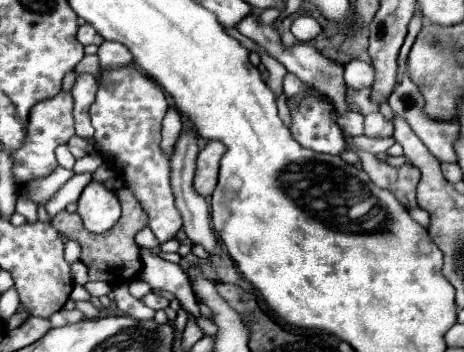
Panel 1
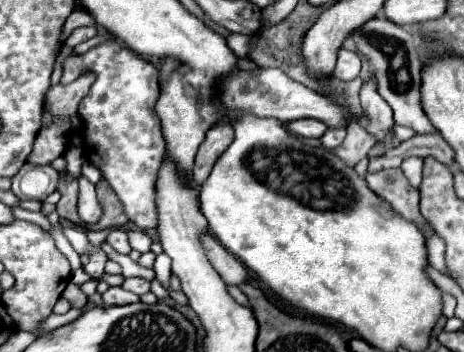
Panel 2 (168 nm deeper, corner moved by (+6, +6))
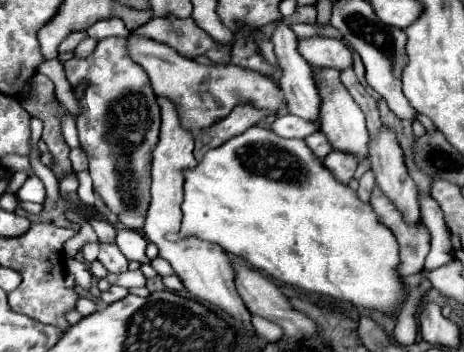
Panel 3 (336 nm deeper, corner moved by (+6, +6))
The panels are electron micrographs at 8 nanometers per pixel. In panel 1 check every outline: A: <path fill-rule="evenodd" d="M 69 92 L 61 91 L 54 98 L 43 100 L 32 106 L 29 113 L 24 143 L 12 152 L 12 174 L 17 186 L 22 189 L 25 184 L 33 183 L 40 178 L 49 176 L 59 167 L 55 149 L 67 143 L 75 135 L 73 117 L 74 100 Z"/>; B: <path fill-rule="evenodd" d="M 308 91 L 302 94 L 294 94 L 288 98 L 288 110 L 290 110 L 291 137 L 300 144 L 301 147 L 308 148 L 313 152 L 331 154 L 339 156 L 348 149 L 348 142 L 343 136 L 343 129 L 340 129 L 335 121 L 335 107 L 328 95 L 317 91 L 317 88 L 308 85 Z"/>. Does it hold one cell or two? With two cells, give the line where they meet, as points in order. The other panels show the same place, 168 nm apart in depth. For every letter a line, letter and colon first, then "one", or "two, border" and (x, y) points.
A: one
B: one

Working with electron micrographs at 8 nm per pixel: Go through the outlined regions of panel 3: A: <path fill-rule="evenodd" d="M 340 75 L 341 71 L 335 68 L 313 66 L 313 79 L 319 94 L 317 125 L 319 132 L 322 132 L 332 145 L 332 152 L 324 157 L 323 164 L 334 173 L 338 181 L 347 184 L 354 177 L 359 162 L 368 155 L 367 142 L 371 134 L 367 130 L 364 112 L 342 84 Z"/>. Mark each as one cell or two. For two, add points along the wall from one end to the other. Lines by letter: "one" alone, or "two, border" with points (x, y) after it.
A: two, border (332, 149), (348, 151), (359, 161)

